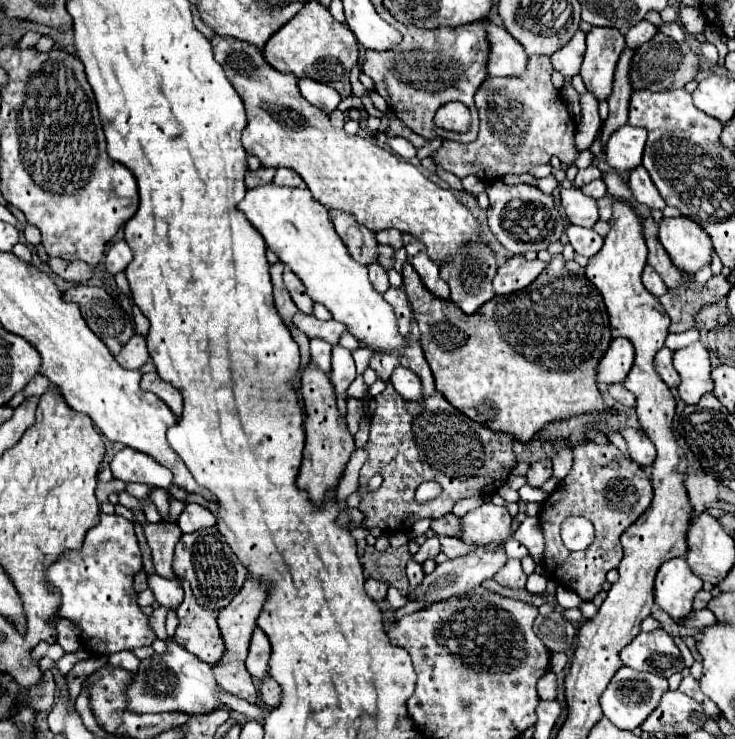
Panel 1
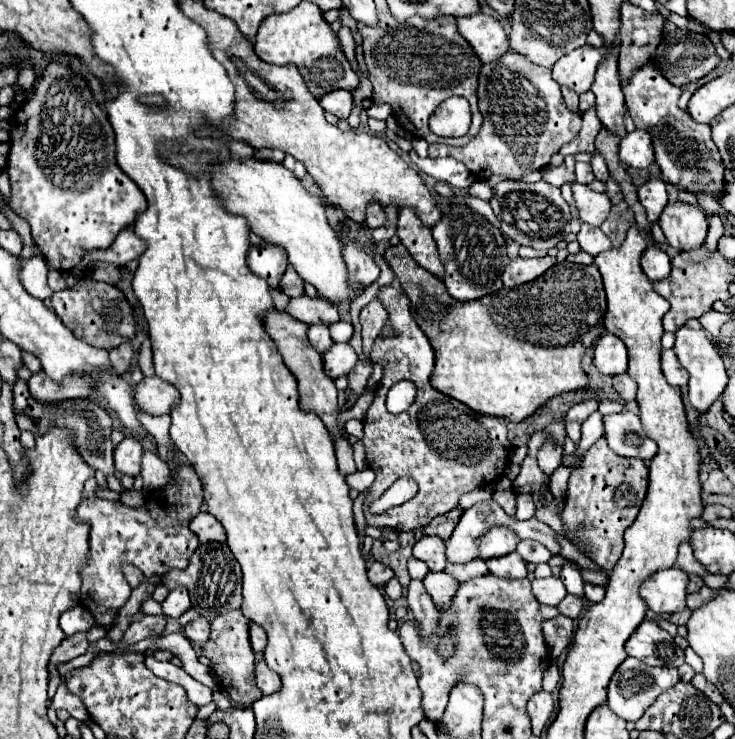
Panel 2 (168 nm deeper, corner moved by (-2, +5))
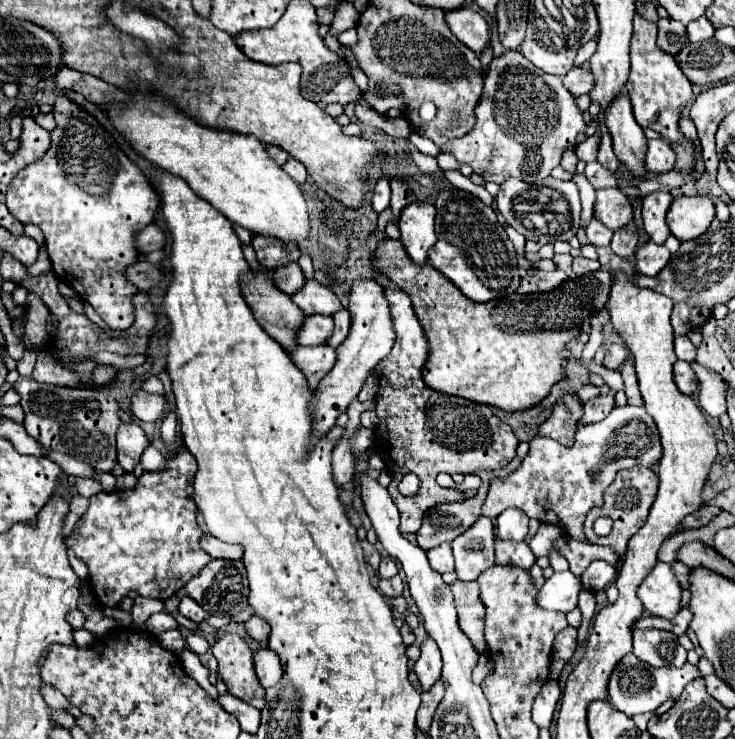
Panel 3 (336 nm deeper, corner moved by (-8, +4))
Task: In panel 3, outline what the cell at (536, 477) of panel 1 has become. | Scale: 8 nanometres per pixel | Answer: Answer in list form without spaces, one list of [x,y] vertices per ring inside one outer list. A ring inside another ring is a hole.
[[[564,393],[556,401],[552,415],[540,425],[538,435],[550,437],[550,439],[558,441],[560,445],[570,447],[570,445],[574,445],[574,433],[578,429],[582,415],[584,415],[584,409],[582,409],[578,395],[576,393]]]

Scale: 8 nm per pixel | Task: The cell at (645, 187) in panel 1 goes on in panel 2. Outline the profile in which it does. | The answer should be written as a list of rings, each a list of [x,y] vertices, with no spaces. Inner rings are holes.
[[[650,176],[642,186],[638,186],[638,198],[648,212],[648,222],[656,222],[668,204],[666,182],[658,176]]]

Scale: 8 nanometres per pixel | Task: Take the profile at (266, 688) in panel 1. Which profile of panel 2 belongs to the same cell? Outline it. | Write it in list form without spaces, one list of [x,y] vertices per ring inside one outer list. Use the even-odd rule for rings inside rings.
[[[260,660],[260,662],[256,664],[256,684],[258,684],[258,688],[262,690],[264,696],[270,696],[270,694],[278,692],[278,688],[280,688],[280,678],[278,678],[278,674],[272,672],[272,670],[266,666],[264,660]]]

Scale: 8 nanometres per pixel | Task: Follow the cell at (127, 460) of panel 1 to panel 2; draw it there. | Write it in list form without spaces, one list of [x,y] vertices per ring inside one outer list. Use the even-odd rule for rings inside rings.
[[[132,436],[124,438],[118,444],[118,448],[114,450],[116,470],[122,472],[122,474],[128,474],[128,476],[140,474],[140,470],[142,470],[142,454],[144,454],[144,448],[136,438],[132,438]]]

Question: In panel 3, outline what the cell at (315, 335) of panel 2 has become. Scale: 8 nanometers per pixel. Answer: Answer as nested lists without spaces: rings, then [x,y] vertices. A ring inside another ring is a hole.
[[[318,313],[308,315],[304,317],[302,329],[296,335],[296,343],[298,345],[322,345],[330,337],[332,329],[334,329],[332,317],[318,315]]]

